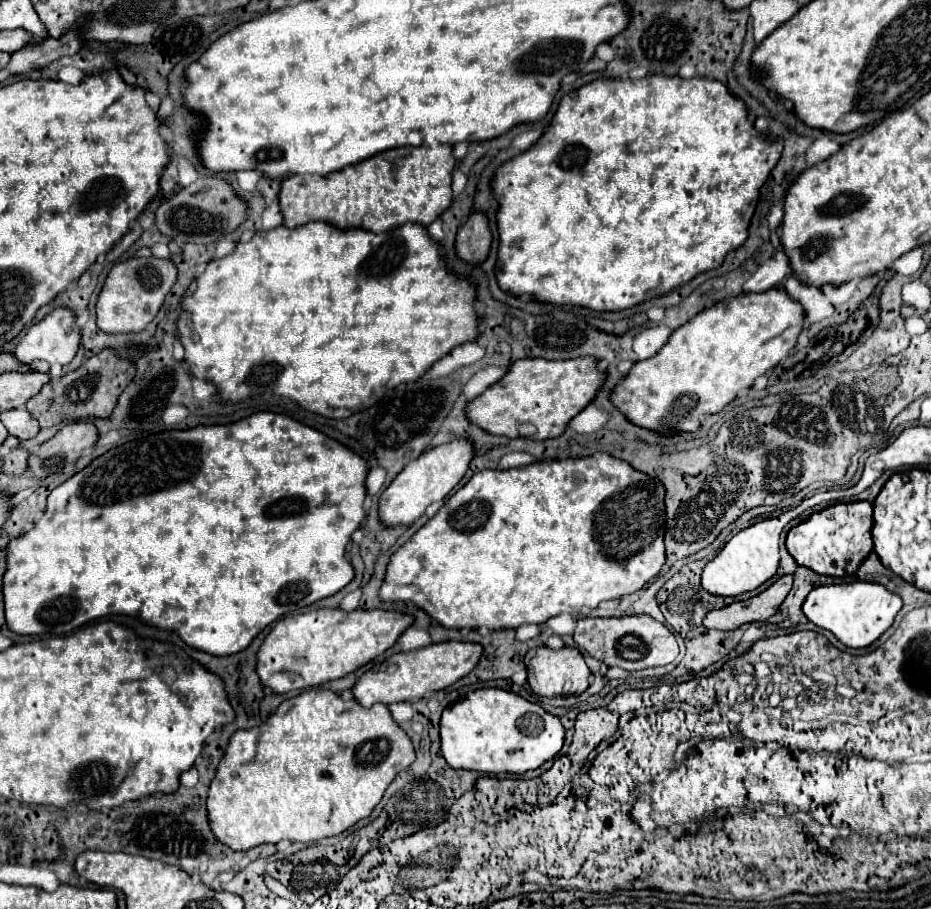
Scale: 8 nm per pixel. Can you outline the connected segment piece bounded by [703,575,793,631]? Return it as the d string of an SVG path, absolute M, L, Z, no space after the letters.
M783 575L769 589L765 589L763 593L759 593L751 599L735 601L723 609L709 611L707 617L703 619L703 625L707 629L733 631L745 623L765 621L777 613L779 605L791 591L791 583L793 583L793 575Z

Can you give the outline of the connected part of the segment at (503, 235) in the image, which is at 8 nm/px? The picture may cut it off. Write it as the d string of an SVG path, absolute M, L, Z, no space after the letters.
M651 75L643 79L595 79L579 89L563 95L551 125L539 137L535 145L517 157L499 165L491 179L493 195L497 197L497 231L499 231L499 275L497 283L501 291L519 295L531 295L539 303L553 305L579 305L593 311L623 311L627 307L635 307L643 301L649 301L657 295L669 293L695 275L717 269L725 255L737 247L741 247L747 239L749 221L759 201L759 189L769 177L771 169L779 161L783 151L783 141L767 141L763 139L751 121L747 121L745 103L733 97L727 87L719 81L711 81L705 77L681 79L681 77L665 77Z

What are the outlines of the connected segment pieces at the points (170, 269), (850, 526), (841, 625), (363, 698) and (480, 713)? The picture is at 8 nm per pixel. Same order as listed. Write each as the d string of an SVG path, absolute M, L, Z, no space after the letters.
M129 257L115 263L97 299L97 327L105 333L129 333L145 329L163 305L165 295L177 279L177 267L171 259L159 257Z
M869 501L837 503L823 511L813 513L807 521L791 527L785 539L789 555L807 569L829 577L847 577L857 571L863 559L873 551L871 539L873 527L873 505Z
M855 581L815 587L803 603L803 613L813 625L831 631L845 647L859 649L877 641L893 625L893 619L899 613L901 605L901 597L887 591L879 583Z
M443 641L423 649L395 653L359 677L359 681L353 687L353 697L363 707L371 707L375 703L391 705L397 701L417 701L427 693L445 689L459 681L461 677L465 677L477 665L481 653L483 653L481 645L463 641Z
M477 689L447 707L441 715L441 755L453 769L481 773L525 773L553 759L561 747L565 729L543 707L503 689Z

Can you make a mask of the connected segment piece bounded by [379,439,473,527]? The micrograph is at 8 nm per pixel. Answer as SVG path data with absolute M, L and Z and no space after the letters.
M457 439L451 443L445 443L441 447L433 447L427 453L419 455L415 461L411 461L385 489L385 493L379 497L379 523L383 527L399 527L399 525L411 525L415 519L419 519L425 509L447 497L447 493L461 481L465 475L469 461L473 459L473 447L465 439Z

